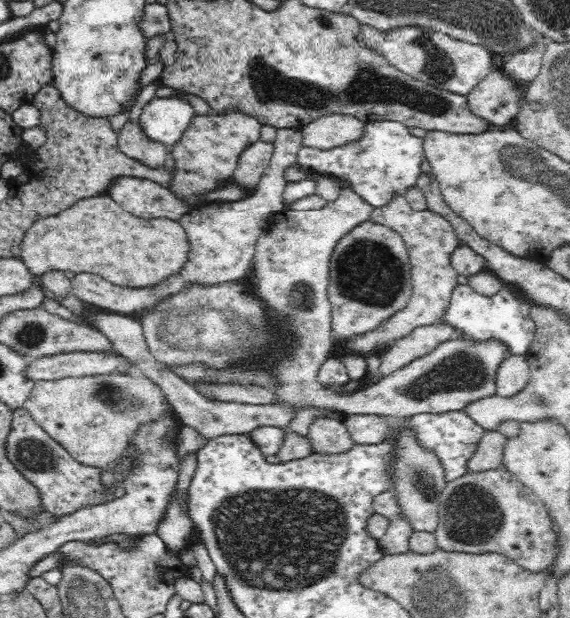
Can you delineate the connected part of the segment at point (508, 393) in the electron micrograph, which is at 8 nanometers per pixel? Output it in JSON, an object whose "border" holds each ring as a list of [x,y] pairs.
{"border":[[[510,355],[500,366],[496,374],[496,395],[509,398],[520,393],[531,378],[531,371],[524,355]]]}

